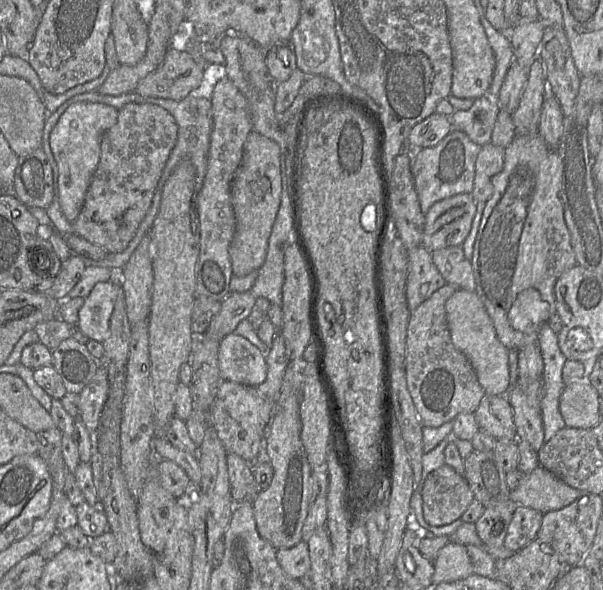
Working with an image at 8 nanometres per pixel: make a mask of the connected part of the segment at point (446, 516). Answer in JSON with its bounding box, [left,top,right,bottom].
[422,464,474,526]

